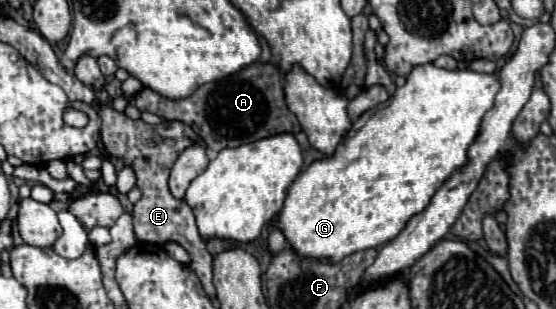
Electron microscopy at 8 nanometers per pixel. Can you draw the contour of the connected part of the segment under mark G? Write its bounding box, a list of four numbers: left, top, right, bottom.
[277,64,501,262]

